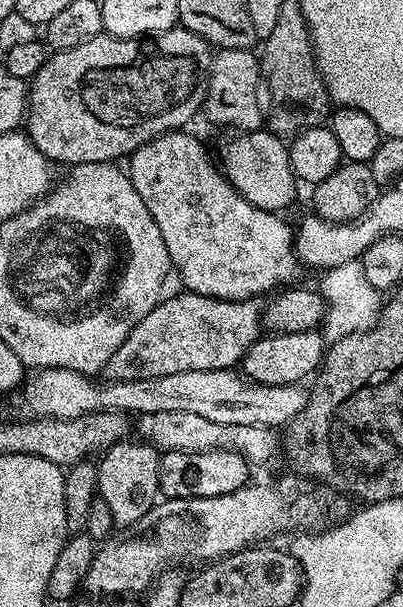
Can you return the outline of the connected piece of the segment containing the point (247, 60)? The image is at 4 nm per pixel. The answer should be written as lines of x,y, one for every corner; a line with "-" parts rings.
222,49
219,50
212,58
212,70
210,71
210,79
208,80
208,93
204,97
204,103
202,106
203,116
208,116
210,120
216,125
229,125
232,131
251,131
259,129
265,124
266,121
266,109
265,106
260,106
260,97
262,101
262,74
260,72
260,59
259,56
252,49

